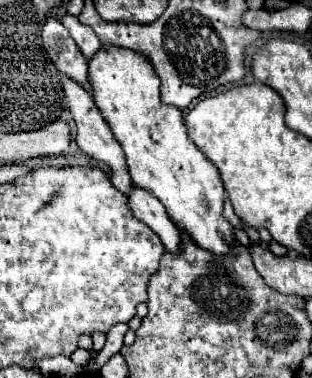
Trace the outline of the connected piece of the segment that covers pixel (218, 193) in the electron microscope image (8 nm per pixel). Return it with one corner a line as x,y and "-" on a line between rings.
103,48
89,60
89,82
95,104
109,124
115,140
123,146
127,156
127,166
131,180
137,188
151,192
167,210
171,222
181,228
199,248
207,248
207,252
215,254
233,254
235,232
233,226
223,218
223,202
225,202
225,188
221,174
213,162
209,162
189,140
187,128
183,122
183,114
179,108
165,106
159,100
159,80
149,60
137,52
127,48

